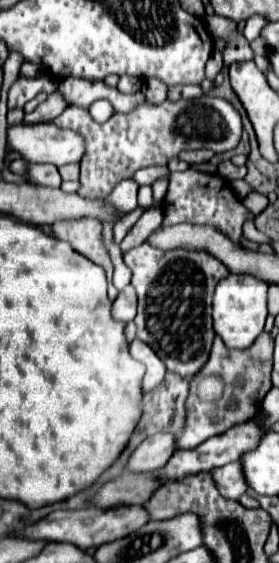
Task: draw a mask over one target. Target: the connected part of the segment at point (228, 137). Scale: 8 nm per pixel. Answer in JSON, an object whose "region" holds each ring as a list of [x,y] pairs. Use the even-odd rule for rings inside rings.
{"region":[[[201,96],[191,100],[191,118],[189,118],[189,100],[163,102],[151,106],[145,102],[129,114],[113,114],[111,120],[97,124],[89,118],[89,112],[77,106],[67,106],[59,118],[53,120],[61,128],[71,128],[85,136],[87,150],[81,160],[81,190],[83,198],[107,198],[115,184],[125,178],[133,178],[139,168],[147,166],[167,166],[167,160],[177,156],[181,150],[209,148],[213,152],[233,150],[241,140],[241,118],[237,110],[223,98]]]}

